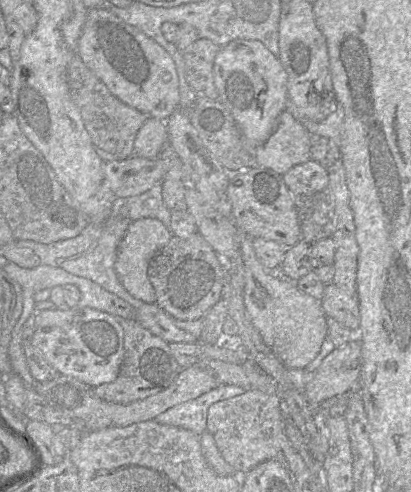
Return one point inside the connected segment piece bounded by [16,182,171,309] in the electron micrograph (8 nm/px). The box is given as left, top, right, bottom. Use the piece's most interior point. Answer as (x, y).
(92, 254)

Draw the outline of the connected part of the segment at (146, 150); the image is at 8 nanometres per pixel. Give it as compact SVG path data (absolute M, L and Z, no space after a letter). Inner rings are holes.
M148 118L137 133L134 141L134 156L157 158L168 144L166 122L157 118Z

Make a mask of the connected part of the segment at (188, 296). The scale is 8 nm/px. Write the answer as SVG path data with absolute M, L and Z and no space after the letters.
M195 232L185 239L172 236L168 244L150 260L147 274L155 290L155 304L173 319L193 321L203 318L222 298L222 289L225 285L225 262L199 232Z

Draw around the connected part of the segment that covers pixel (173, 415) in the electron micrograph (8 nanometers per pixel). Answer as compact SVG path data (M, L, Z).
M220 385L194 400L166 410L154 421L163 425L183 428L201 436L206 431L209 407L216 402L242 395L246 391L239 386Z

